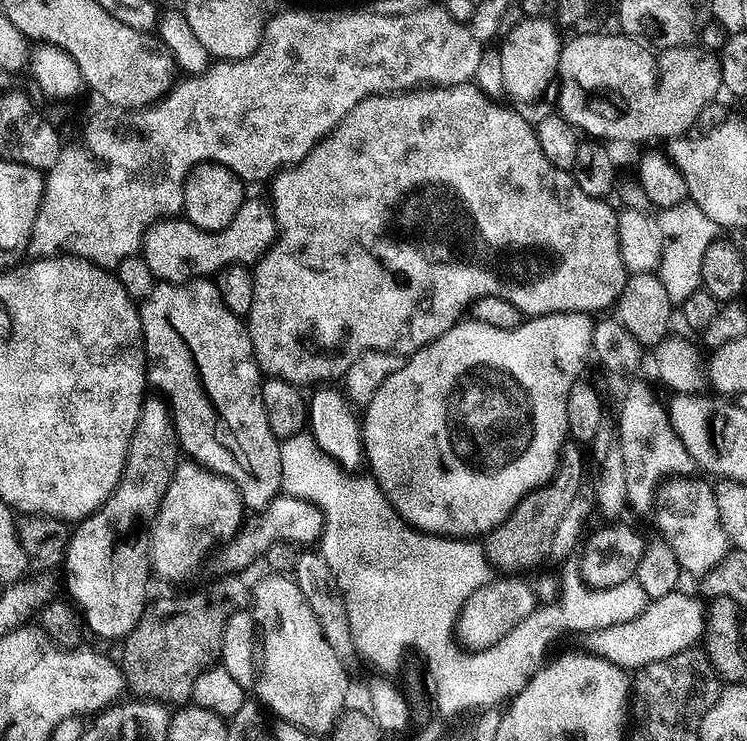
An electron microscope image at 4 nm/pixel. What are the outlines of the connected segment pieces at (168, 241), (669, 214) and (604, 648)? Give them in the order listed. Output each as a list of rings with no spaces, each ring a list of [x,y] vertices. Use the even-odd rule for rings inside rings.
[[[245,199],[238,210],[234,222],[224,228],[223,232],[207,232],[194,226],[187,218],[165,218],[149,224],[144,230],[142,257],[153,272],[157,281],[165,284],[187,284],[189,280],[202,280],[215,277],[233,266],[252,266],[264,259],[275,245],[278,235],[276,214],[267,199]]]
[[[685,202],[678,206],[659,209],[656,216],[663,240],[663,252],[658,267],[658,275],[662,286],[666,286],[666,294],[670,294],[673,305],[682,306],[690,298],[690,294],[702,288],[702,258],[706,258],[706,246],[710,246],[718,238],[718,226],[698,205]]]
[[[677,590],[651,601],[638,617],[591,633],[590,652],[614,662],[619,668],[639,670],[655,660],[665,660],[679,652],[695,649],[703,641],[705,627],[705,601]]]

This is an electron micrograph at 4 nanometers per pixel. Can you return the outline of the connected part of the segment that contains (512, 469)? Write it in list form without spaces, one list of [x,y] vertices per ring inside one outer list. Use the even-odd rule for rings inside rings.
[[[551,312],[549,316],[534,316],[525,319],[514,330],[498,330],[498,326],[486,326],[477,320],[464,318],[434,342],[411,353],[405,359],[402,370],[386,378],[386,382],[368,399],[363,409],[362,440],[366,445],[367,459],[372,459],[371,475],[407,524],[419,532],[431,532],[434,536],[480,538],[496,529],[515,510],[524,496],[552,479],[560,465],[560,454],[569,439],[566,398],[570,398],[570,390],[585,375],[584,363],[588,356],[590,358],[593,355],[593,325],[593,317],[587,312]]]

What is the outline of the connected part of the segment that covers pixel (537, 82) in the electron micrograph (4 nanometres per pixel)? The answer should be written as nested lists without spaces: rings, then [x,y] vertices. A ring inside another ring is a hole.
[[[524,18],[510,30],[508,36],[503,37],[504,45],[500,44],[498,49],[501,54],[502,81],[505,83],[507,99],[521,100],[522,103],[528,104],[531,100],[538,99],[548,87],[549,89],[553,87],[557,79],[556,71],[560,61],[562,39],[560,40],[559,32],[561,29],[552,23],[551,19]]]

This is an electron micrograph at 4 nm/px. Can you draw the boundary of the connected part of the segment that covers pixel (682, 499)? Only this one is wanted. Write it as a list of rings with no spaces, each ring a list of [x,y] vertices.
[[[665,481],[658,490],[655,516],[659,535],[674,550],[681,569],[687,575],[706,576],[728,555],[730,541],[721,524],[715,491],[710,484]]]

